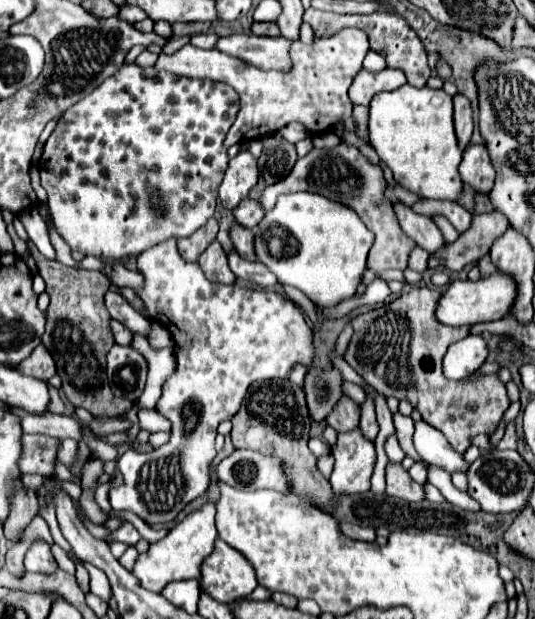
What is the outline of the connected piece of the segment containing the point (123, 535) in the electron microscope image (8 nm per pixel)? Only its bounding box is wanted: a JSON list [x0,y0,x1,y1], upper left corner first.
[105,522,141,546]

